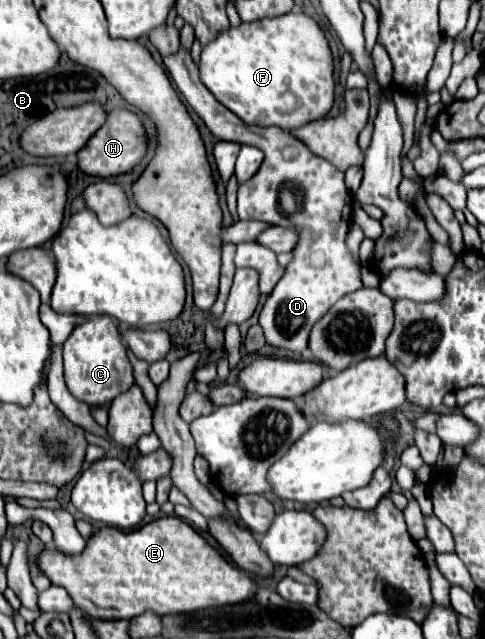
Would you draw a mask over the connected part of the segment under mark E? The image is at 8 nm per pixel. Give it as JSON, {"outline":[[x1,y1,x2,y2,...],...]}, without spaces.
{"outline":[[161,517,135,531,101,527,87,539,87,545,81,553,65,555,57,549,43,549,37,557,37,565,53,585,61,585,69,591,71,599,81,611,91,617,101,617,103,621,131,619,147,609,165,615,207,609,211,605,229,605,233,601,249,599,255,589,255,583,243,569,227,563,189,523,179,517]]}

